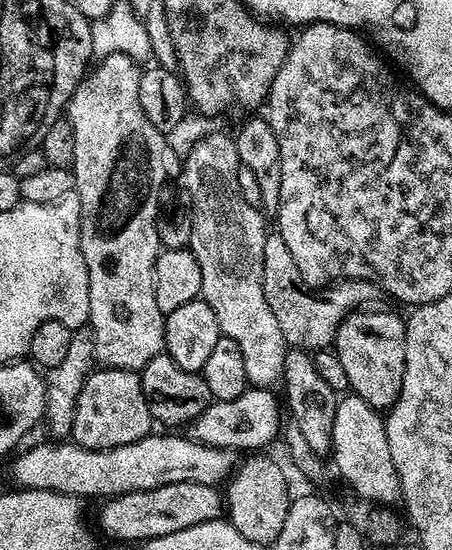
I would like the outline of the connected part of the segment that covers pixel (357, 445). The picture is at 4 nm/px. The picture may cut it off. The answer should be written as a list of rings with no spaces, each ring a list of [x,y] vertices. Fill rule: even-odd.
[[[344,396],[336,403],[334,432],[332,433],[331,461],[336,461],[342,477],[360,498],[369,498],[372,504],[392,504],[400,498],[400,481],[390,460],[390,444],[386,440],[385,419],[381,411],[355,396]]]

